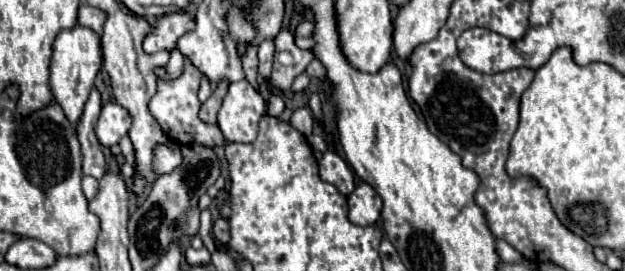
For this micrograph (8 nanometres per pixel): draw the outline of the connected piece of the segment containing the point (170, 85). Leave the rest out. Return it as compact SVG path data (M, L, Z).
M186 59L186 69L184 73L174 79L174 81L158 81L158 91L150 101L150 113L156 117L156 121L160 123L162 131L166 133L166 137L174 139L180 145L190 145L192 141L200 143L200 145L208 145L208 147L216 147L224 143L224 137L220 133L220 129L216 125L208 125L202 123L198 119L198 109L200 109L200 101L196 97L198 87L200 87L200 71Z

